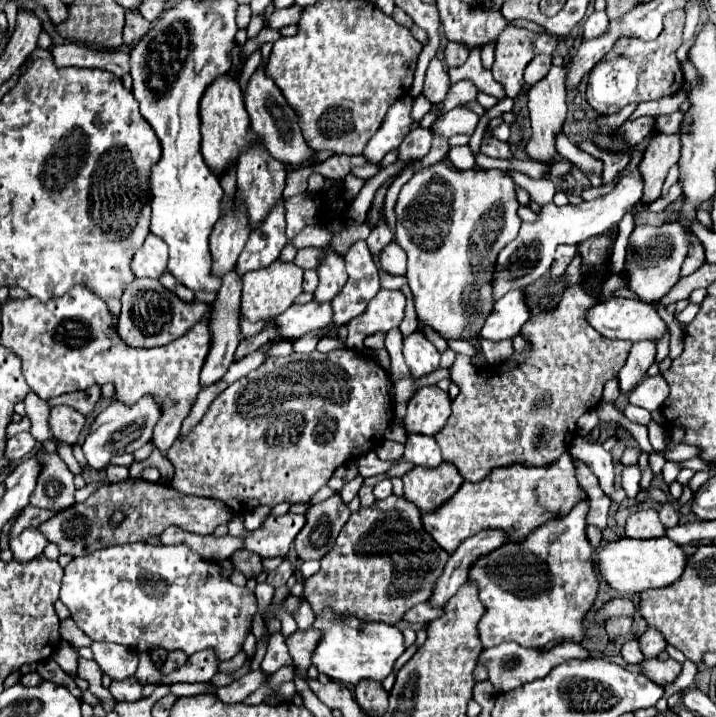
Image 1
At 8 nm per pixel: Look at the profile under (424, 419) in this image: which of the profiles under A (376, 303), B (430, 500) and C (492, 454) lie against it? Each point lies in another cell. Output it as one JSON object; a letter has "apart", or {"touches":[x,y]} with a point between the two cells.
{"A":"apart","B":"apart","C":{"touches":[447,418]}}

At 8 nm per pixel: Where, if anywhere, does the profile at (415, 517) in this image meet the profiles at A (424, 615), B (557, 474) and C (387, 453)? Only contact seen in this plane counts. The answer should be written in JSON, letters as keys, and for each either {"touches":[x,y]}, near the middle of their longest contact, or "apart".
{"A":{"touches":[412,607]},"B":{"touches":[432,537]},"C":"apart"}

